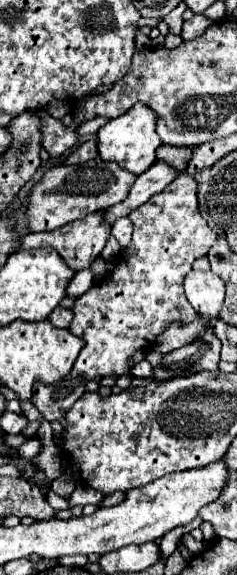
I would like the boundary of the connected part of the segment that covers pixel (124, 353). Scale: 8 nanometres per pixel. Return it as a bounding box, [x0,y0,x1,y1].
[32,174,218,422]

